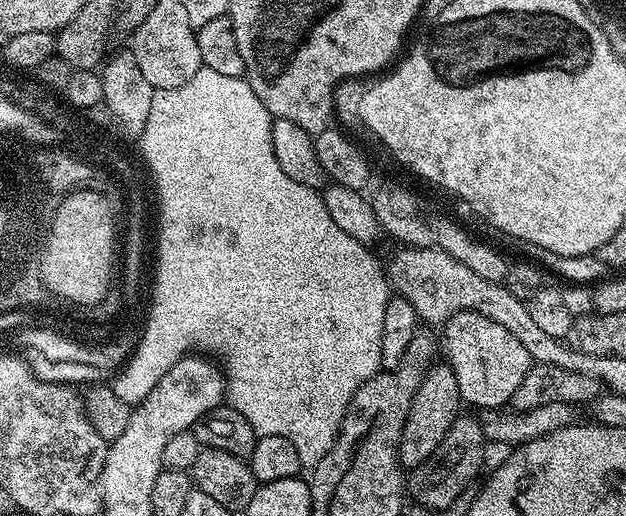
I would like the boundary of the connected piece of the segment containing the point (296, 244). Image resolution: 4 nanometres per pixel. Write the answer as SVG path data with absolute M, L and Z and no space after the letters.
M203 67L196 73L196 77L192 77L192 81L176 89L155 91L152 113L148 113L148 125L142 130L140 151L147 166L154 163L152 171L158 171L158 183L162 183L162 203L166 203L166 235L162 235L162 275L158 275L154 323L145 323L133 354L113 376L112 386L117 397L131 405L142 403L144 397L152 393L156 381L160 381L160 377L164 377L164 373L168 373L168 369L172 369L176 361L180 361L183 355L193 352L195 348L203 347L198 349L213 353L224 364L225 398L229 406L234 407L236 413L244 413L248 425L252 425L258 436L288 437L288 441L292 441L296 448L296 453L300 453L303 468L314 468L322 460L324 453L332 449L356 389L360 389L364 381L377 375L382 367L380 333L384 333L384 309L388 309L388 301L392 298L392 288L383 264L382 267L378 264L367 244L354 240L332 221L321 194L315 188L300 185L300 181L292 181L292 177L288 177L288 173L280 169L280 161L276 161L276 153L272 151L271 113L262 104L260 97L252 93L245 78L223 77L220 73L212 73L212 69Z

